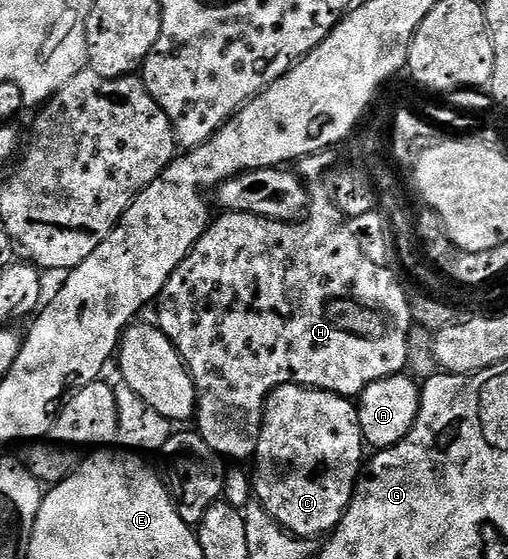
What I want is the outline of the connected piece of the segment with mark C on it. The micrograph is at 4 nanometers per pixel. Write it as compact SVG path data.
M285 385L279 389L273 389L270 392L269 399L266 400L265 409L262 410L262 430L260 431L260 439L256 443L256 451L252 458L252 466L254 465L254 493L258 496L255 497L257 504L263 505L268 511L268 515L272 515L272 519L276 519L276 523L280 523L295 537L318 539L321 538L321 533L323 535L333 533L352 499L355 484L363 472L364 457L362 461L362 449L364 450L364 442L360 431L358 406L351 398L341 397L323 389L308 389L305 385Z

